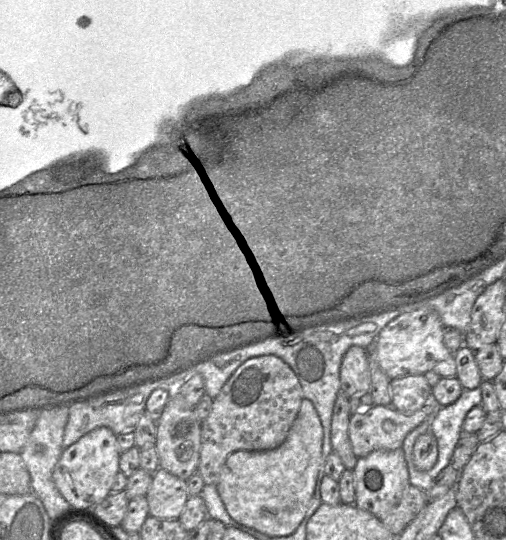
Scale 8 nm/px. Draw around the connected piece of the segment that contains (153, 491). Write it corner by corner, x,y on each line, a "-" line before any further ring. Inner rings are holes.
158,468
145,495
149,515
167,520
179,520
189,499
187,481
165,469

